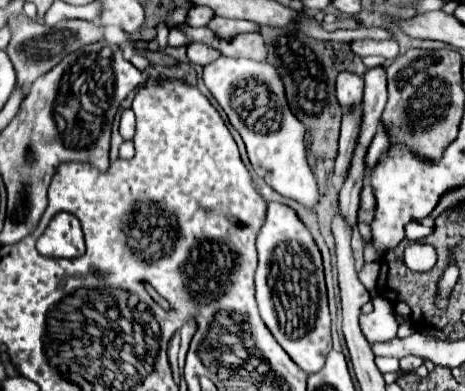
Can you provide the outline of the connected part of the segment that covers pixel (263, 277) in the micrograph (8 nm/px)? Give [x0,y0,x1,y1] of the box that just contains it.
[257,202,331,374]

